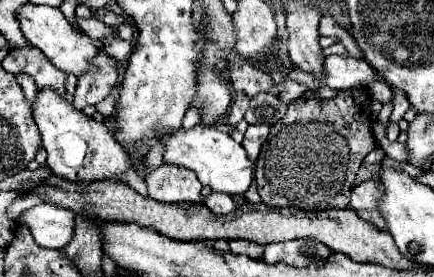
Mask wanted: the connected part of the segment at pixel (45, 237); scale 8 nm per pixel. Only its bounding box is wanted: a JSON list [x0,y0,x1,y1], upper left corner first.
[18,205,76,249]

